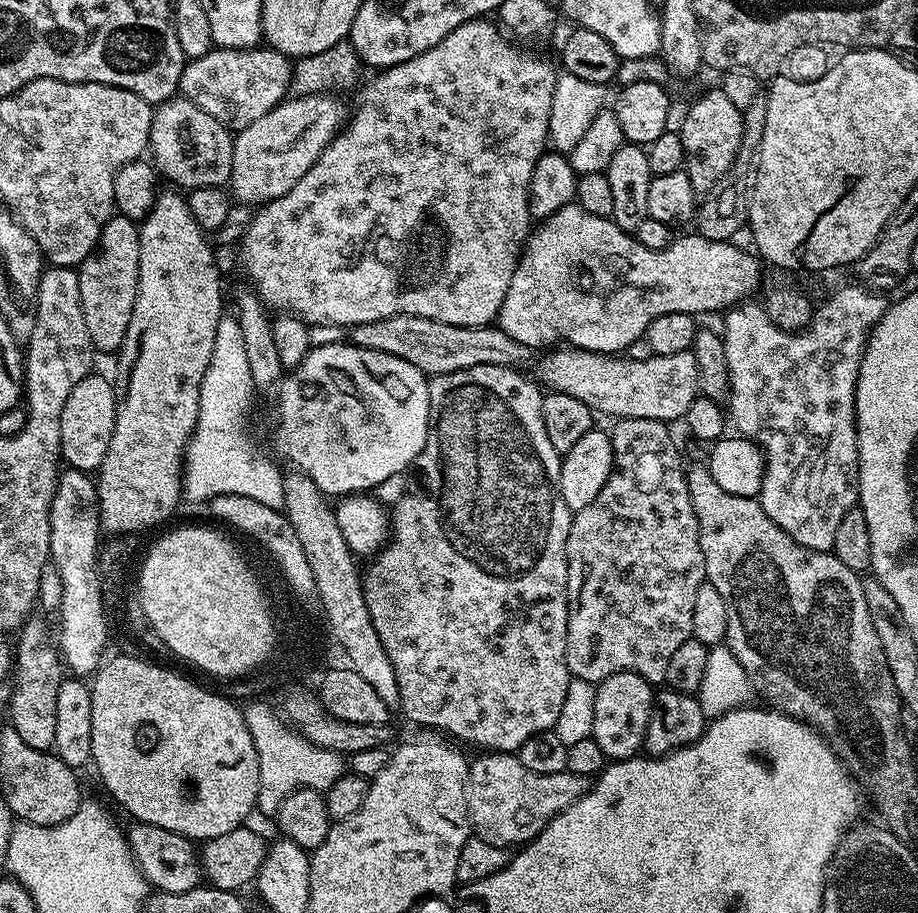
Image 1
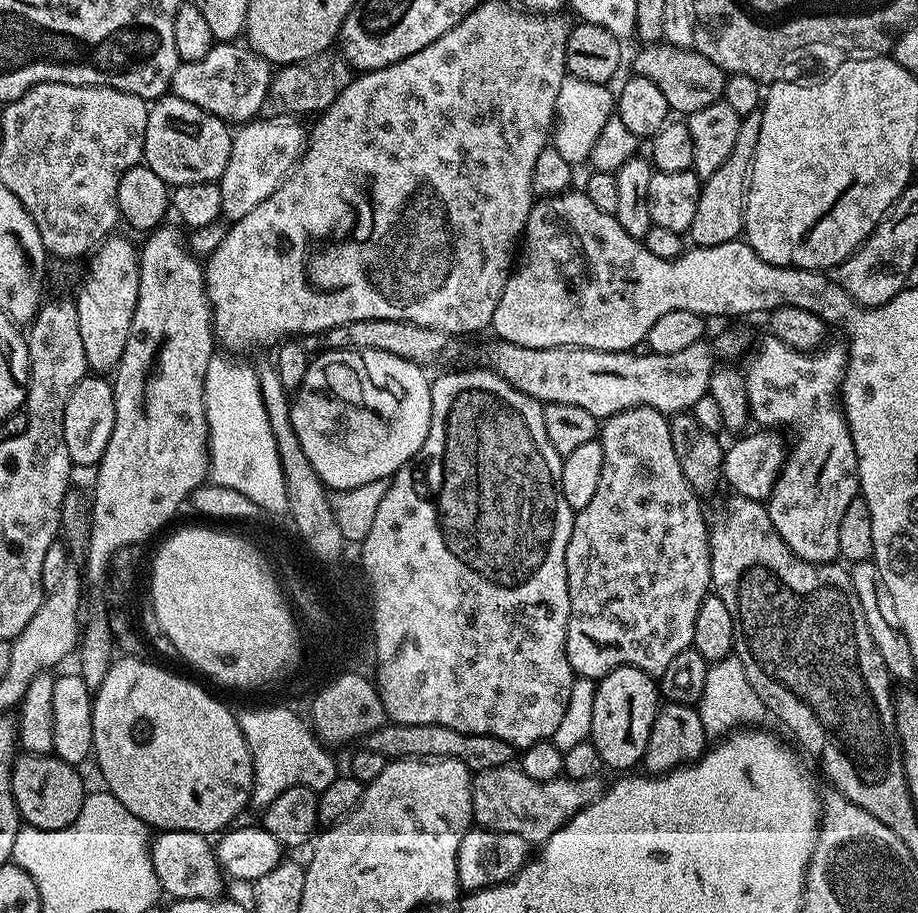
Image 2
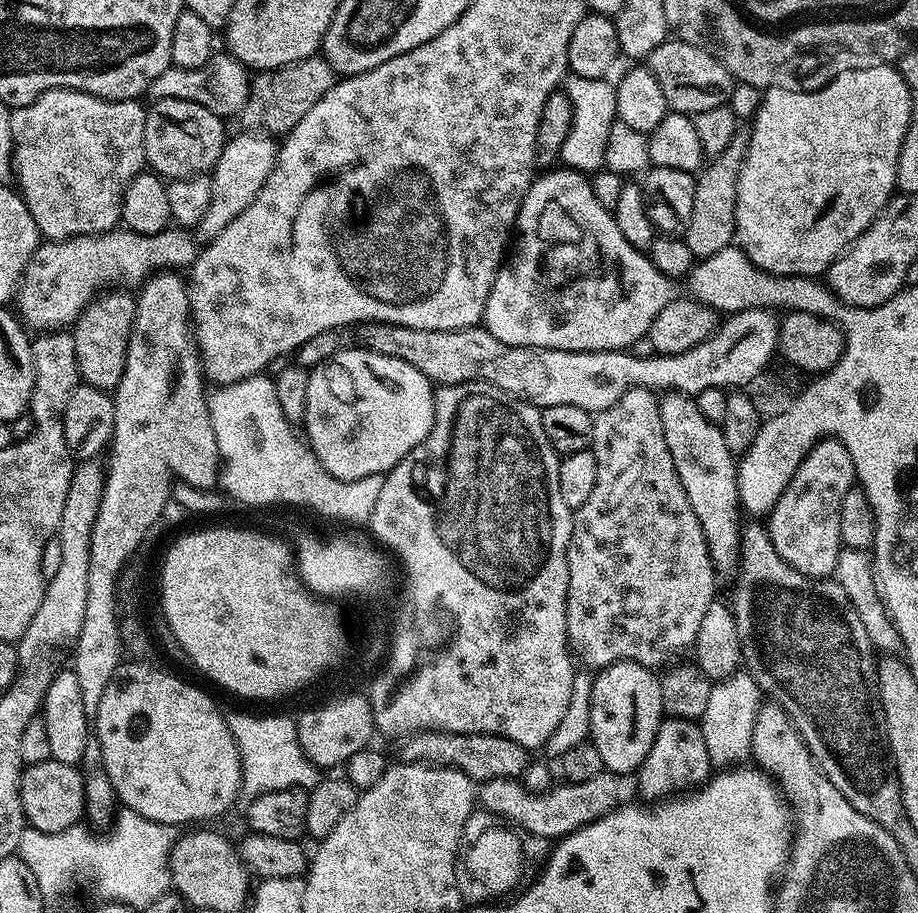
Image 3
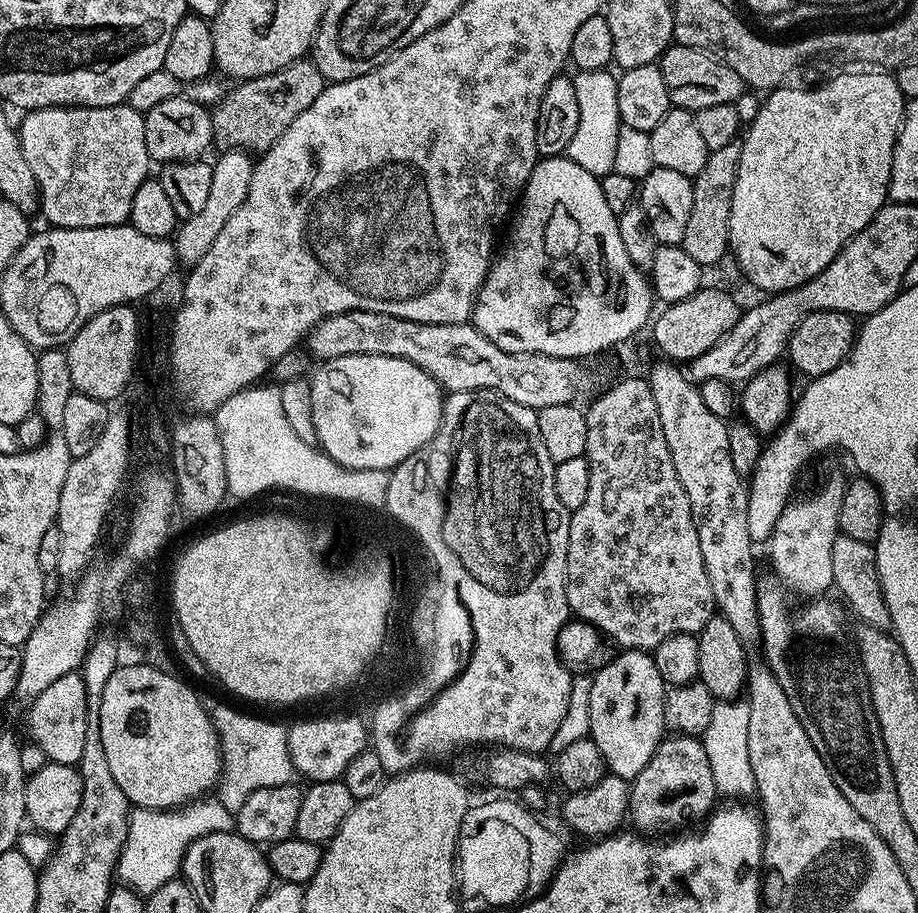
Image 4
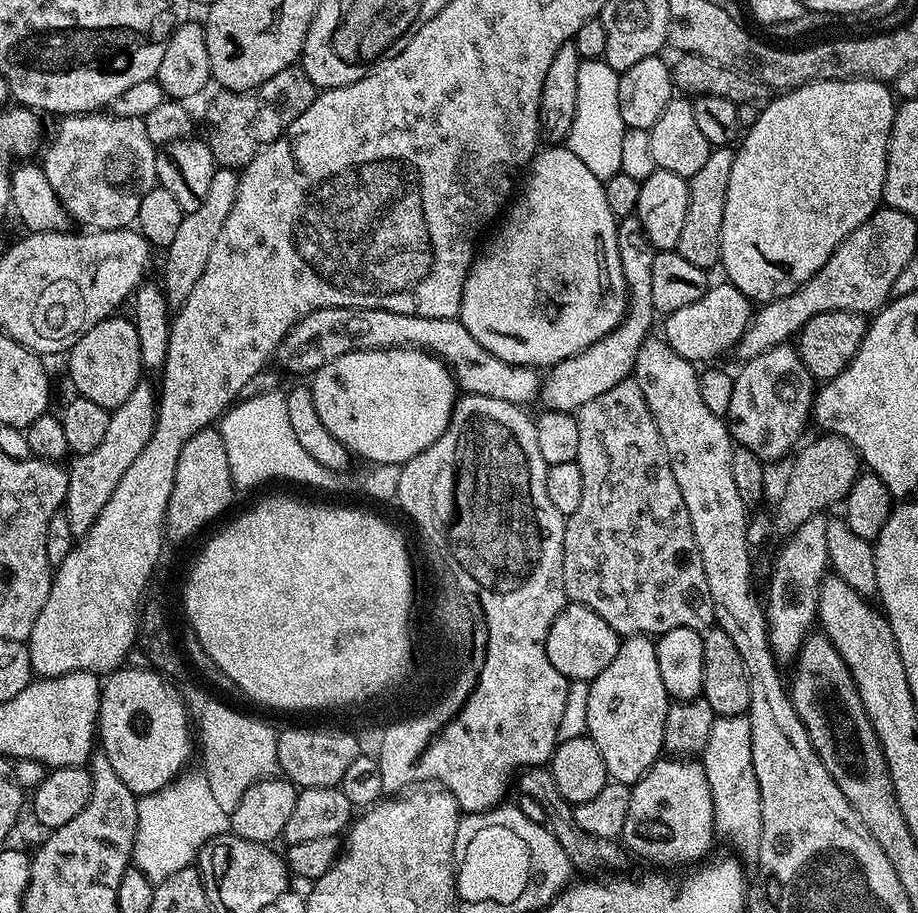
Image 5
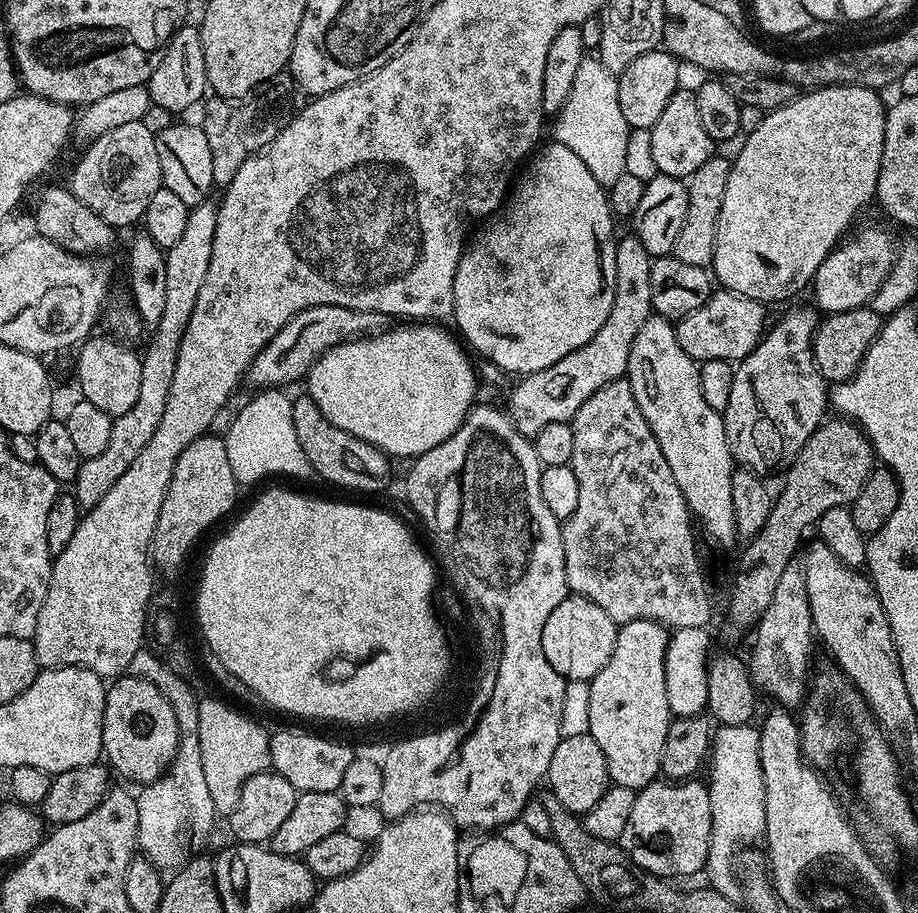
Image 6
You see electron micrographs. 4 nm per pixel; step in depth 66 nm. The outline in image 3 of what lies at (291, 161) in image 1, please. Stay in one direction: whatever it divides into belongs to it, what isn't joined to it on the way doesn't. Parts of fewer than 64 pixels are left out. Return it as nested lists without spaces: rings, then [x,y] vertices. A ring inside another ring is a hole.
[[[244,130],[241,136],[236,136],[233,140],[231,137],[225,143],[222,154],[210,173],[212,178],[210,206],[206,208],[206,214],[202,214],[198,225],[198,236],[201,241],[207,242],[222,234],[222,230],[226,230],[226,226],[230,226],[230,222],[234,222],[234,218],[242,214],[242,210],[246,210],[250,202],[254,202],[258,190],[262,190],[262,186],[274,170],[277,151],[278,144],[273,137],[257,134],[252,130]]]

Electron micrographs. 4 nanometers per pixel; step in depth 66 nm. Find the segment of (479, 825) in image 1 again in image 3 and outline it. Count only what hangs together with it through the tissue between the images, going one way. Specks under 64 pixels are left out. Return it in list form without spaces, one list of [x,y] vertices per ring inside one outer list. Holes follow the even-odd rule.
[[[607,770],[594,774],[586,782],[557,783],[547,792],[532,795],[519,779],[494,778],[483,781],[478,788],[478,804],[483,811],[511,822],[529,837],[543,836],[552,842],[569,836],[574,830],[586,827],[607,812],[612,812],[621,803],[620,784],[617,773]]]

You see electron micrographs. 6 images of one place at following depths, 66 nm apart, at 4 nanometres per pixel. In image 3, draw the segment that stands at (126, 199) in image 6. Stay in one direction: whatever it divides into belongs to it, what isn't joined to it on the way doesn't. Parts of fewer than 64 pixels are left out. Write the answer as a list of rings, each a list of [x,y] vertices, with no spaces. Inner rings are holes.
[[[55,88],[26,106],[11,109],[14,180],[45,241],[97,236],[99,232],[113,231],[121,223],[126,186],[145,167],[146,108],[140,103],[139,99],[104,100],[73,88]]]

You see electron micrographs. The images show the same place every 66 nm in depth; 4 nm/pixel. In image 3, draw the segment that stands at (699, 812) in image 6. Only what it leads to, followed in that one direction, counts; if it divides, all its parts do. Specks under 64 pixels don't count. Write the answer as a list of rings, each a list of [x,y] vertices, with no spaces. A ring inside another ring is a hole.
[[[668,716],[660,721],[658,734],[654,734],[654,746],[642,762],[634,779],[640,787],[645,801],[659,802],[677,794],[695,790],[713,775],[714,767],[707,754],[702,730],[695,720],[683,720],[677,716]]]

